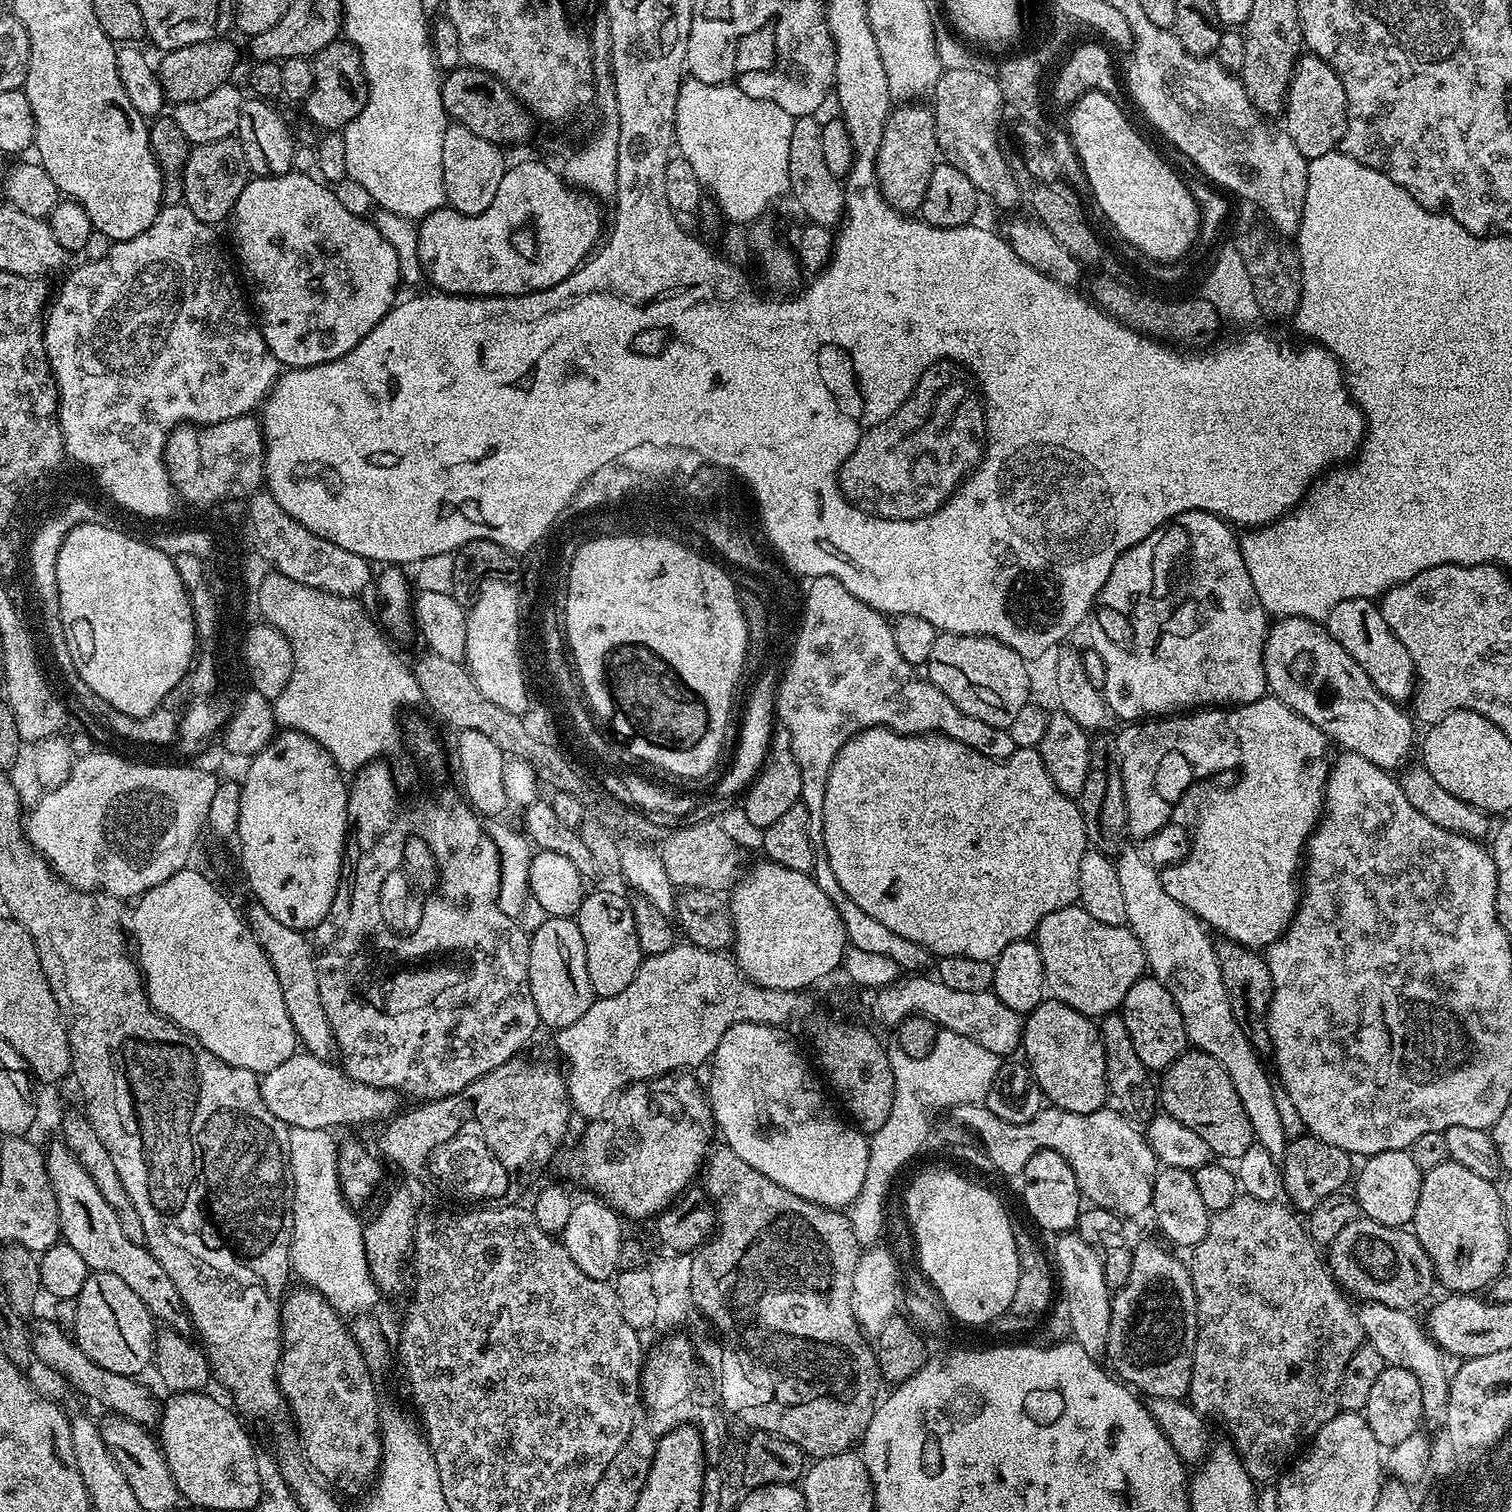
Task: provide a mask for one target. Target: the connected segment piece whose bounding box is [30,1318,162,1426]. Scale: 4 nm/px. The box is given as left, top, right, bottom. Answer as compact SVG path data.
M51 1319L44 1320L33 1327L31 1333L32 1349L35 1359L52 1366L56 1371L65 1374L74 1389L87 1396L88 1399L109 1408L109 1413L123 1416L126 1420L133 1420L136 1424L152 1426L162 1415L162 1404L152 1396L151 1392L140 1384L135 1377L115 1374L112 1370L98 1366L86 1357L75 1341L68 1335L64 1336L61 1325Z

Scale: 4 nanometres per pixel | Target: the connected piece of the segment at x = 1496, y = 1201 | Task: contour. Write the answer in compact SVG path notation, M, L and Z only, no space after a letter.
M1448 1159L1442 1162L1442 1166L1434 1166L1434 1170L1424 1173L1422 1190L1418 1194L1418 1210L1410 1228L1430 1258L1439 1287L1441 1284L1449 1293L1479 1293L1479 1288L1487 1289L1505 1271L1510 1243L1507 1240L1500 1188L1454 1160Z

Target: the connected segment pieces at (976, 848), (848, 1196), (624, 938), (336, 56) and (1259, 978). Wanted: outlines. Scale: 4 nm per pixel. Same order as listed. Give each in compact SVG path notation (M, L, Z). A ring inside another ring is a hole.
M886 727L866 728L864 731L851 736L842 746L842 750L838 750L838 754L830 766L830 774L826 778L826 798L822 802L822 834L824 835L824 852L828 855L830 870L834 874L834 878L838 878L838 886L842 886L842 890L846 890L848 897L854 902L858 902L858 906L862 906L866 915L874 918L882 926L886 926L886 930L894 930L894 934L914 942L919 948L923 948L925 953L932 955L933 952L933 957L965 956L966 958L982 958L990 961L995 961L996 957L1002 954L1002 950L1006 950L1006 946L1010 946L1010 942L1029 939L1035 933L1038 922L1042 922L1042 918L1046 918L1046 914L1054 914L1054 910L1073 907L1079 901L1078 870L1082 866L1085 852L1089 851L1090 848L1088 831L1084 825L1084 816L1080 813L1079 803L1073 797L1062 794L1062 790L1058 790L1058 786L1054 786L1054 782L1050 778L1050 774L1046 772L1046 766L1036 748L1017 748L1016 752L1010 754L1005 760L995 760L989 756L983 756L978 750L974 750L949 736L939 734L903 736L901 732L895 732Z
M742 1022L722 1034L722 1042L718 1042L710 1061L712 1073L708 1084L706 1080L706 1095L715 1127L719 1135L720 1132L724 1135L723 1143L734 1150L742 1162L758 1170L758 1174L766 1174L770 1182L778 1182L778 1186L790 1190L790 1194L798 1194L798 1198L806 1198L824 1208L847 1209L866 1182L869 1137L828 1105L829 1093L822 1087L814 1068L812 1073L807 1058L796 1049L795 1042L780 1032L783 1031L779 1027L770 1024Z
M589 891L574 919L586 942L586 974L590 974L593 993L597 997L622 994L622 990L634 982L642 959L629 897L616 892Z
M337 38L331 44L327 44L322 51L316 53L312 60L312 69L316 75L316 81L312 92L302 101L304 112L317 124L321 130L340 130L345 124L355 118L362 110L362 106L368 102L368 85L364 83L364 67L360 61L358 50L347 39Z
M1221 939L1216 944L1216 957L1222 970L1222 986L1226 986L1226 994L1230 998L1230 1010L1238 1026L1244 1031L1244 1037L1257 1053L1271 1053L1272 1040L1268 1036L1266 1021L1272 997L1272 975L1267 959L1259 951L1243 948L1240 944L1226 939Z

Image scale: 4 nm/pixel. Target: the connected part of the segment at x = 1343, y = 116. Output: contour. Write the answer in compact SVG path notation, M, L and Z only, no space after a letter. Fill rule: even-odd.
M1301 55L1292 72L1288 98L1284 101L1283 131L1298 146L1305 160L1310 161L1339 149L1348 128L1348 99L1338 74L1321 56Z

